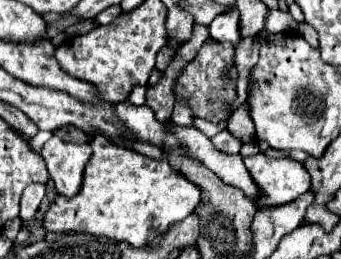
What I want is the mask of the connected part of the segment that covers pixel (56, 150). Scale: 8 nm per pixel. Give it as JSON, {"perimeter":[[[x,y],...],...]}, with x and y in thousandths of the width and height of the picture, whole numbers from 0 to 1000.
{"perimeter":[[[155,525],[120,587],[144,680],[161,703],[167,749],[220,757],[238,726],[243,649],[261,625],[267,571],[261,556],[202,556]]]}

